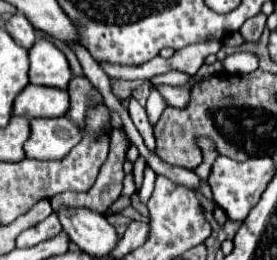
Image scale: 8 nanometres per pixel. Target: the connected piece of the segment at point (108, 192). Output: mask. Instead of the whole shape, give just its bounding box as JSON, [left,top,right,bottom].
[51,129,131,213]

